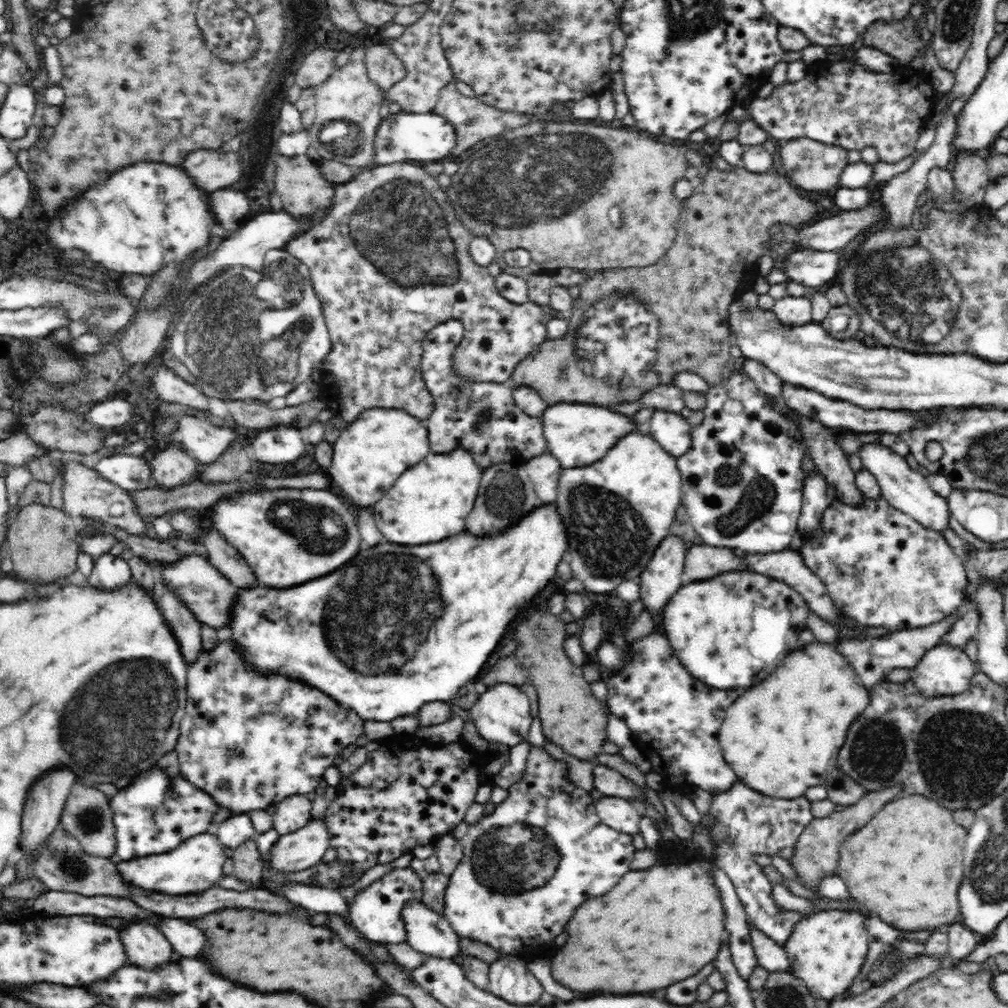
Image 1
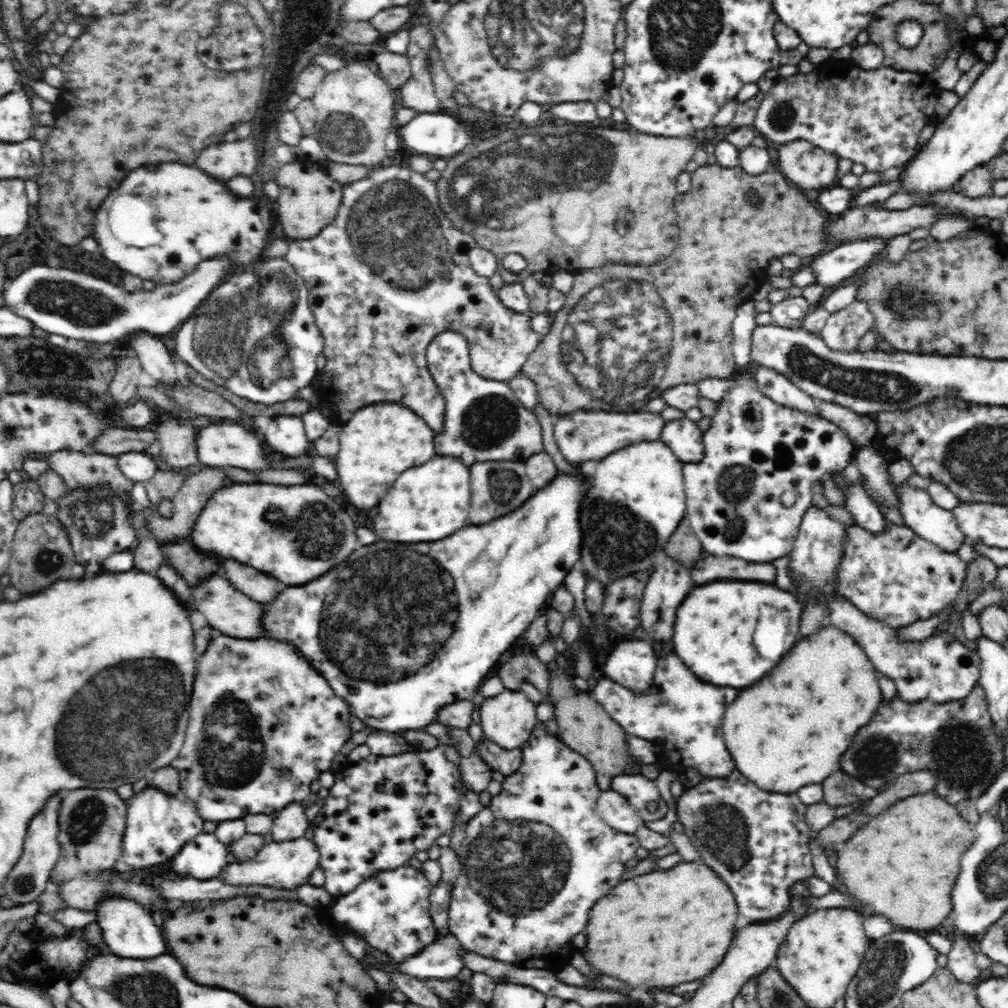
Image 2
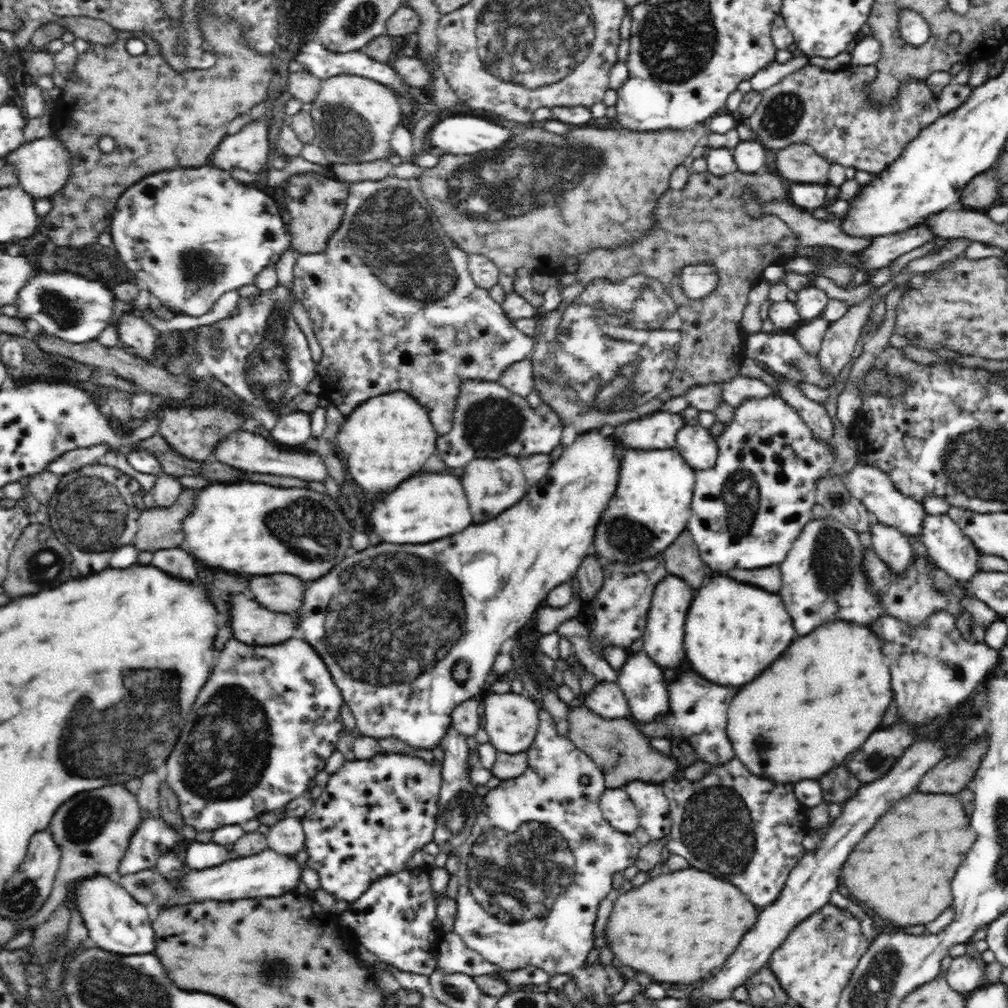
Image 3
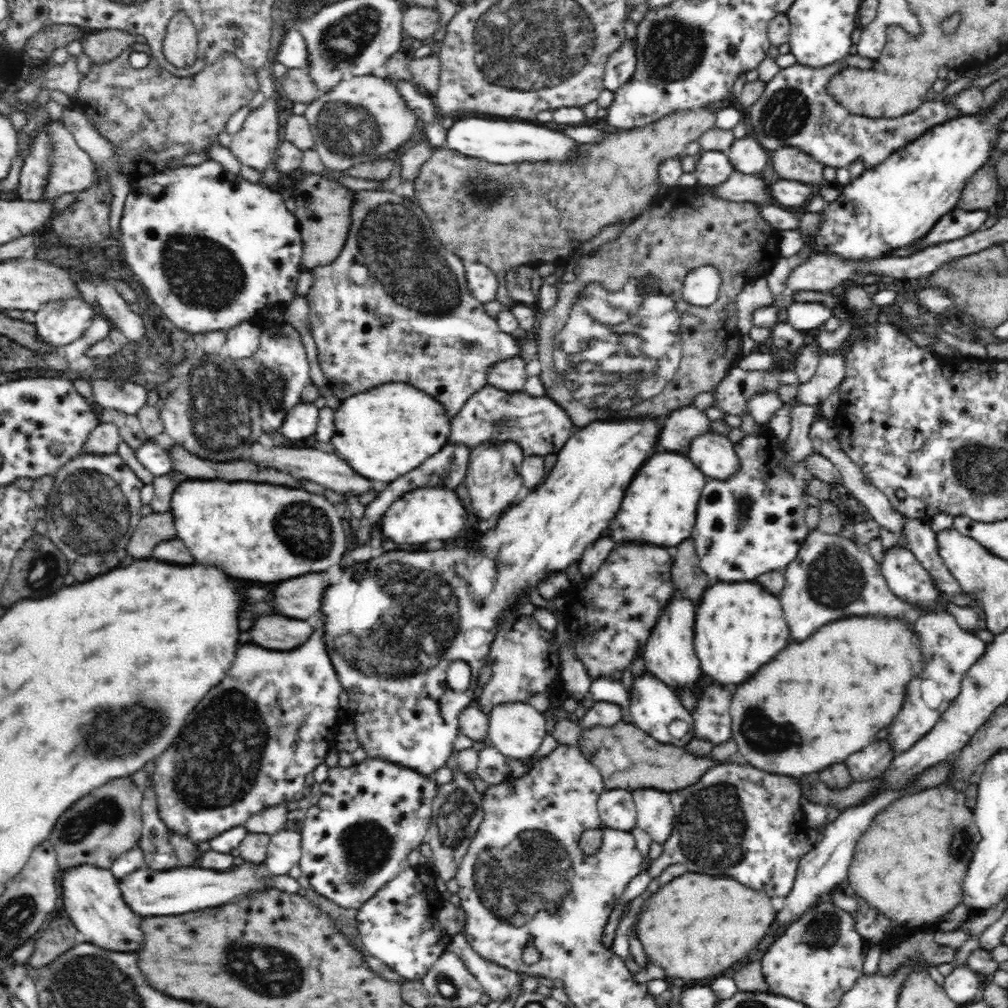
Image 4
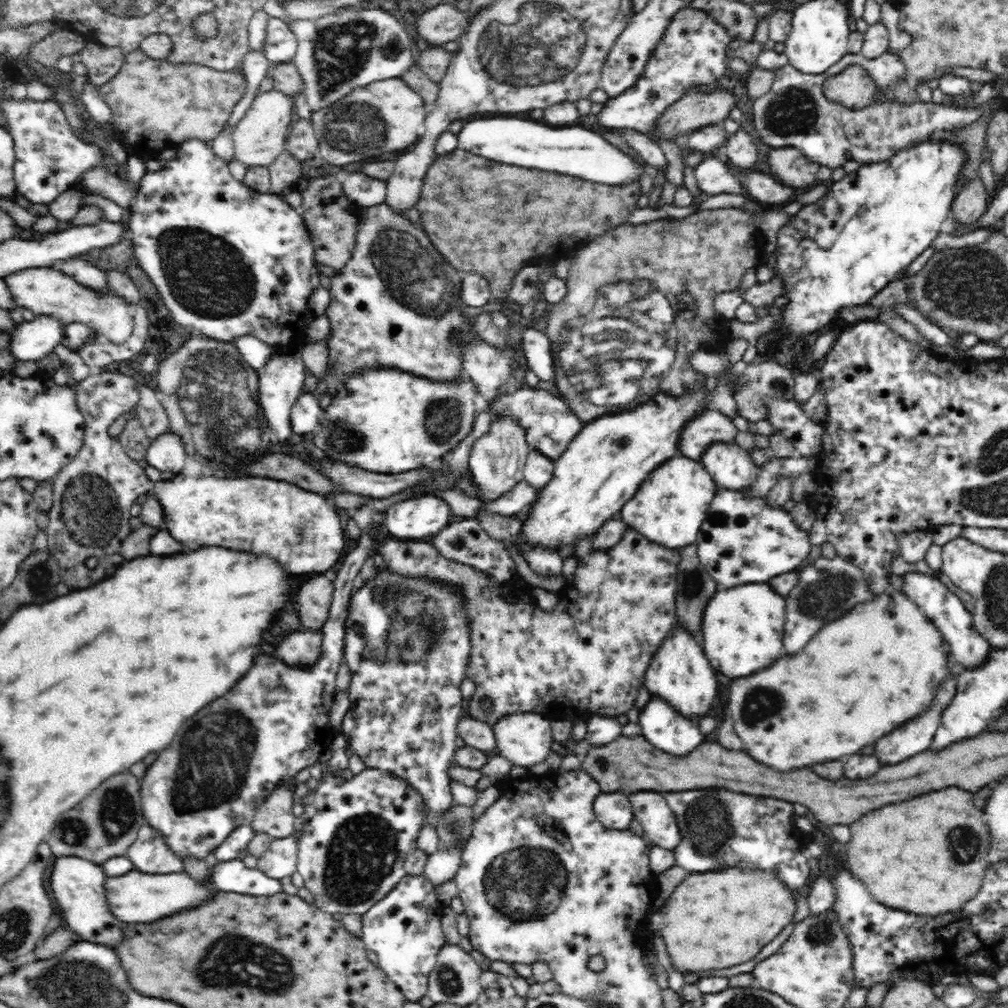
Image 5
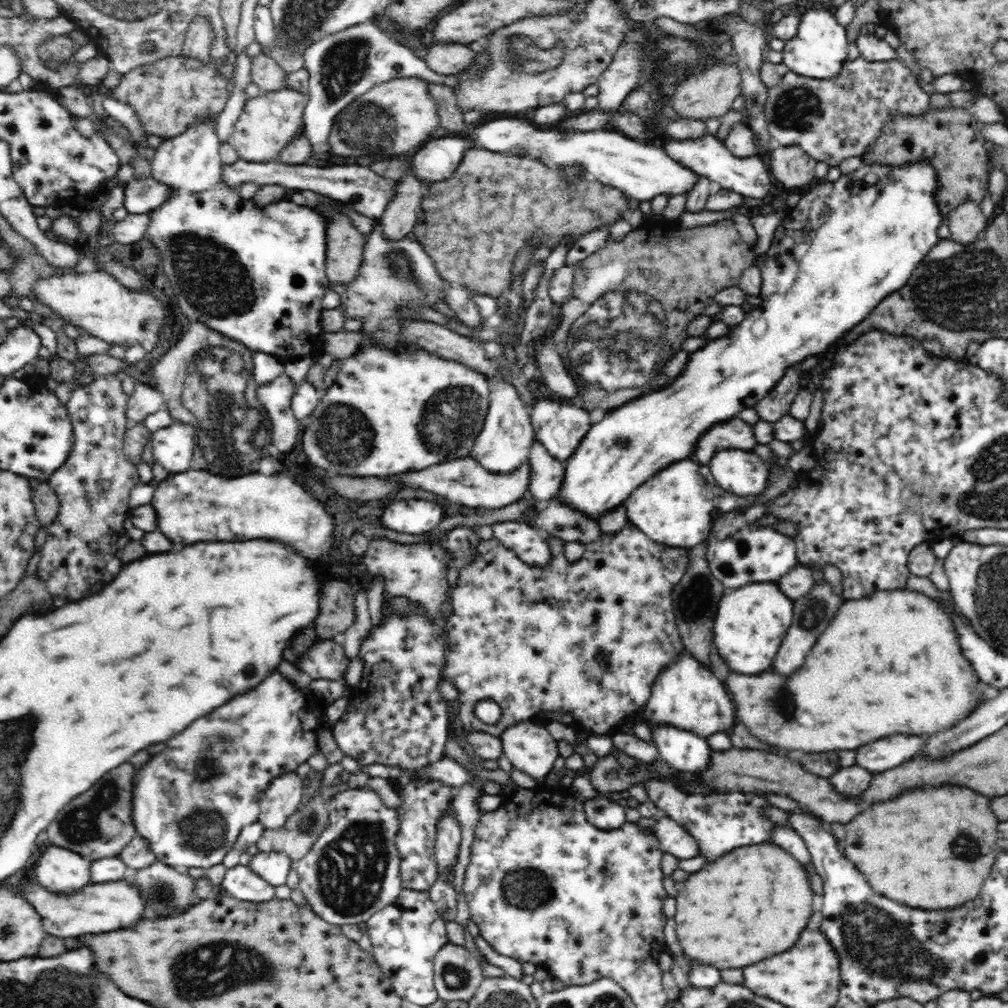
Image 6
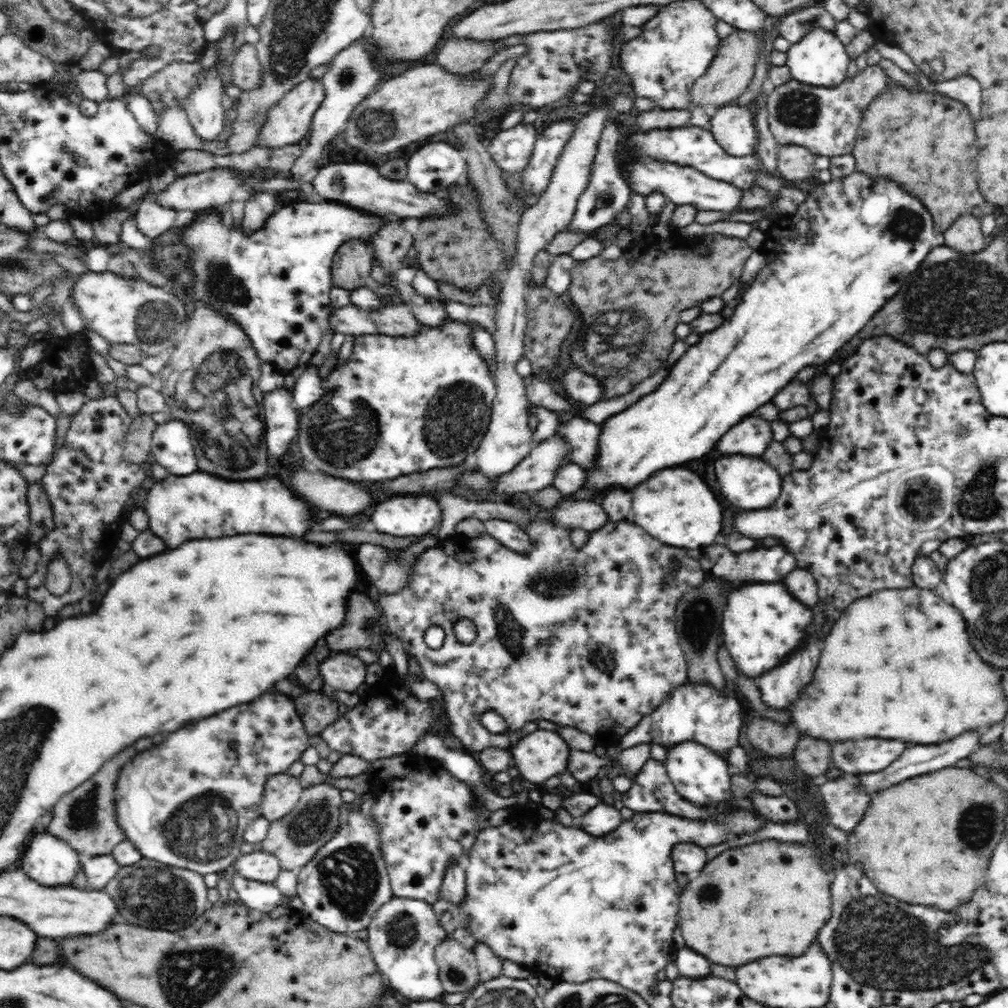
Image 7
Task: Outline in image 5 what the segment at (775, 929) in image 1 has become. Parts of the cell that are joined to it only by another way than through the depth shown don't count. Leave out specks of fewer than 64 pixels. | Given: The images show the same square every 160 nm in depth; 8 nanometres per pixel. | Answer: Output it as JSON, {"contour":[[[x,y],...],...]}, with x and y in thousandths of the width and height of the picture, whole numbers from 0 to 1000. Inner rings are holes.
{"contour":[[[700,781],[692,782],[692,784],[677,784],[671,787],[659,787],[661,797],[674,815],[675,828],[677,828],[674,838],[668,843],[672,853],[672,858],[680,861],[681,863],[687,863],[687,865],[702,865],[702,863],[716,863],[716,861],[722,861],[722,859],[734,859],[734,861],[752,861],[752,863],[769,863],[771,869],[775,875],[779,875],[782,882],[796,886],[803,880],[804,866],[807,863],[806,853],[804,852],[804,843],[800,841],[800,833],[803,832],[803,828],[800,827],[800,823],[796,823],[796,819],[792,819],[792,810],[790,804],[786,802],[783,794],[774,792],[762,792],[754,789],[744,788],[731,788],[731,786],[724,786],[721,782],[716,781]]]}

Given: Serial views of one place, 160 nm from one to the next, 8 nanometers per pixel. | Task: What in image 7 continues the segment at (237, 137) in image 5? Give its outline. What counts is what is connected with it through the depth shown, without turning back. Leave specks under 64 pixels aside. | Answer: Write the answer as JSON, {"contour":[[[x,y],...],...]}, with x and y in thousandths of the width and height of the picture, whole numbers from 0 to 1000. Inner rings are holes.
{"contour":[[[306,76],[298,84],[286,90],[276,102],[274,102],[264,113],[263,121],[260,121],[259,129],[256,129],[256,146],[258,144],[268,145],[268,147],[280,147],[287,143],[298,142],[303,137],[310,123],[310,116],[313,109],[317,107],[322,96],[319,79],[313,76]]]}

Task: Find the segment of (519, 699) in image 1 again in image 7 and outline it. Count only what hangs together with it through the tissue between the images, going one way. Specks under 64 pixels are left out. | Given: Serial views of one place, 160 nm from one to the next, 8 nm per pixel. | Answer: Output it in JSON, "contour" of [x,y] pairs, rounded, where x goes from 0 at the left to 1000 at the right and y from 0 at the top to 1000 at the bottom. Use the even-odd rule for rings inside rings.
{"contour":[[[532,723],[506,740],[508,756],[517,771],[532,780],[563,765],[565,739],[552,725]]]}

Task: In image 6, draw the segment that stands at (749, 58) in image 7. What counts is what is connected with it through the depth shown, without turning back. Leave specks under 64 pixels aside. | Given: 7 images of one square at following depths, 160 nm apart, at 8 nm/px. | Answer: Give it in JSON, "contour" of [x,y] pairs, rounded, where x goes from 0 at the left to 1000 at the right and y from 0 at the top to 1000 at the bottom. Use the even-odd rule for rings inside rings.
{"contour":[[[710,62],[692,72],[682,75],[671,87],[669,109],[677,117],[690,117],[698,119],[704,115],[715,116],[726,107],[726,101],[735,93],[735,71],[730,63],[721,63]]]}

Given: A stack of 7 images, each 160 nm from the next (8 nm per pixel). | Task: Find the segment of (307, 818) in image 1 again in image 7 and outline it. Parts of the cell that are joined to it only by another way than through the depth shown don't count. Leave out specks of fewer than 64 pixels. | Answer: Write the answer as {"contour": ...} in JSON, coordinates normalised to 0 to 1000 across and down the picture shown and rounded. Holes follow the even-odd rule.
{"contour":[[[262,844],[238,847],[231,856],[231,860],[232,865],[236,865],[238,870],[263,876],[271,876],[280,862],[276,851]]]}

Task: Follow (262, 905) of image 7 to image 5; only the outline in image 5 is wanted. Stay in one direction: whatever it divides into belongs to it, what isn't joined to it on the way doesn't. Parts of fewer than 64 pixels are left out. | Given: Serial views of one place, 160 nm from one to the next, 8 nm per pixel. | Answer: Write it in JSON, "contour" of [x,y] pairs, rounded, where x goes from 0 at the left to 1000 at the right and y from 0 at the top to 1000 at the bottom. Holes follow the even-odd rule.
{"contour":[[[240,853],[217,855],[209,863],[210,875],[216,884],[268,890],[280,886],[280,877],[255,861],[246,861]]]}

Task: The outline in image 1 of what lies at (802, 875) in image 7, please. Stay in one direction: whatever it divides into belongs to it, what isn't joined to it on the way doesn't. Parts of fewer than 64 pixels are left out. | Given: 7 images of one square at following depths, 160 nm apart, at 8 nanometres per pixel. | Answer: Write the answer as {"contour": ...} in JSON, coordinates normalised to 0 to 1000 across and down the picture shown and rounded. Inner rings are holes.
{"contour":[[[688,848],[684,852],[666,857],[650,857],[642,862],[618,867],[603,887],[579,895],[567,913],[563,915],[563,937],[558,940],[558,950],[548,950],[548,968],[556,976],[567,982],[603,982],[609,986],[643,984],[661,980],[667,974],[679,972],[694,964],[700,956],[708,954],[717,933],[720,932],[720,915],[716,888],[707,872],[703,851]]]}

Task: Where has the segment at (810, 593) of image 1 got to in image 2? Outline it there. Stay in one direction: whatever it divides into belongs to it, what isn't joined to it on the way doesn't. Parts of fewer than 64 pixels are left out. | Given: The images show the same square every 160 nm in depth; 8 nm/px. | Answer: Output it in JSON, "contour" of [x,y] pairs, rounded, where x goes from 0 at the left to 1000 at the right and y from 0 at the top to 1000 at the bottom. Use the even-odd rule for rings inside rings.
{"contour":[[[832,591],[821,592],[822,619],[847,633],[863,657],[889,680],[892,692],[902,697],[922,694],[926,697],[956,693],[970,680],[971,651],[950,635],[947,627],[935,626],[914,636],[895,635],[891,622],[883,621],[852,607],[846,599]]]}

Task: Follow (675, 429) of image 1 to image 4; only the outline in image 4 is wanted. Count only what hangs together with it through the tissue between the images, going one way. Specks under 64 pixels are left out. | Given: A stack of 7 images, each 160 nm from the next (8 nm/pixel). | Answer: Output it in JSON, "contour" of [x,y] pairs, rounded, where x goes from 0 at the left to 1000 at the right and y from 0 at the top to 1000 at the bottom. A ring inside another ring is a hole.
{"contour":[[[706,428],[688,435],[681,451],[702,475],[720,475],[732,466],[733,453],[726,438]]]}

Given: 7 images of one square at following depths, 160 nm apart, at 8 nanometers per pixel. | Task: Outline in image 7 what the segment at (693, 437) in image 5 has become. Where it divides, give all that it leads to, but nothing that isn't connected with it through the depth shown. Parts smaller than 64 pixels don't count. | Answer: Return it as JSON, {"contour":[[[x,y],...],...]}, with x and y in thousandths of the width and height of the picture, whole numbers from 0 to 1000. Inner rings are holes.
{"contour":[[[751,412],[738,415],[734,420],[713,435],[710,446],[721,451],[744,451],[755,454],[764,438],[767,438],[767,427],[764,418]]]}

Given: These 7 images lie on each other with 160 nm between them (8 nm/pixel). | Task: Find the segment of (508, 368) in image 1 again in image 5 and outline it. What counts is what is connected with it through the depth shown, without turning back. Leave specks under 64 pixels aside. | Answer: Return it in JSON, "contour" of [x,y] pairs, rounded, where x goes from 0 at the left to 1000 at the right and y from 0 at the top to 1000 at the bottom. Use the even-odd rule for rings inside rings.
{"contour":[[[383,200],[363,205],[359,210],[353,234],[353,246],[347,258],[328,276],[329,286],[326,290],[329,300],[322,311],[323,315],[329,319],[326,363],[330,363],[339,379],[346,375],[347,371],[358,370],[359,367],[375,363],[391,363],[391,366],[425,375],[427,378],[453,378],[454,373],[459,371],[458,348],[448,341],[446,331],[464,333],[466,317],[460,315],[454,308],[448,308],[456,304],[457,296],[450,290],[457,289],[456,282],[450,282],[446,278],[454,278],[459,271],[444,262],[444,259],[431,246],[425,233],[417,226],[417,222],[407,221],[402,211],[391,211]]]}

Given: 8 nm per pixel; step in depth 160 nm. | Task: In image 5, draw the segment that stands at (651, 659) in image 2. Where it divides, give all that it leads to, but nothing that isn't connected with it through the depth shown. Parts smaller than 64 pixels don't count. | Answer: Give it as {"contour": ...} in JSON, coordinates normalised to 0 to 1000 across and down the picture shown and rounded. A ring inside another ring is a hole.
{"contour":[[[646,691],[634,705],[636,728],[647,740],[669,750],[687,748],[699,734],[693,719],[657,692]]]}

